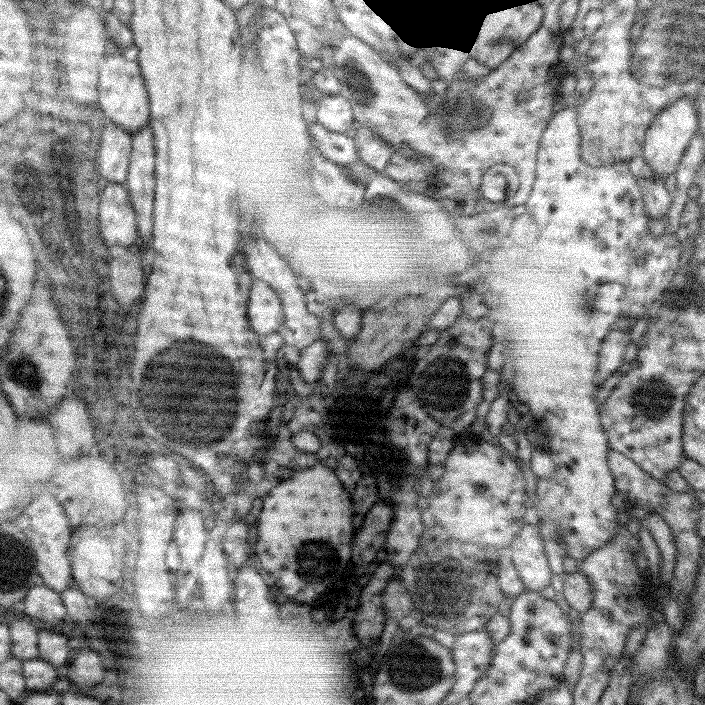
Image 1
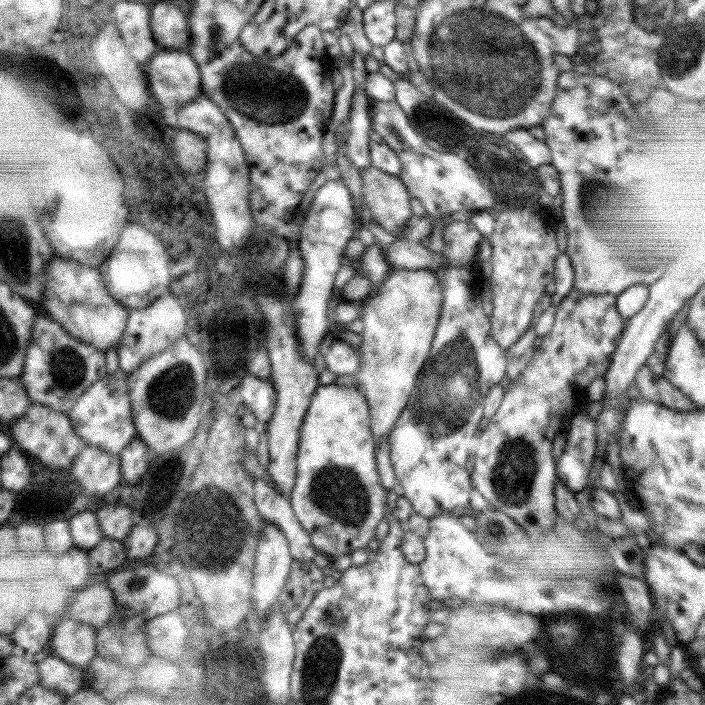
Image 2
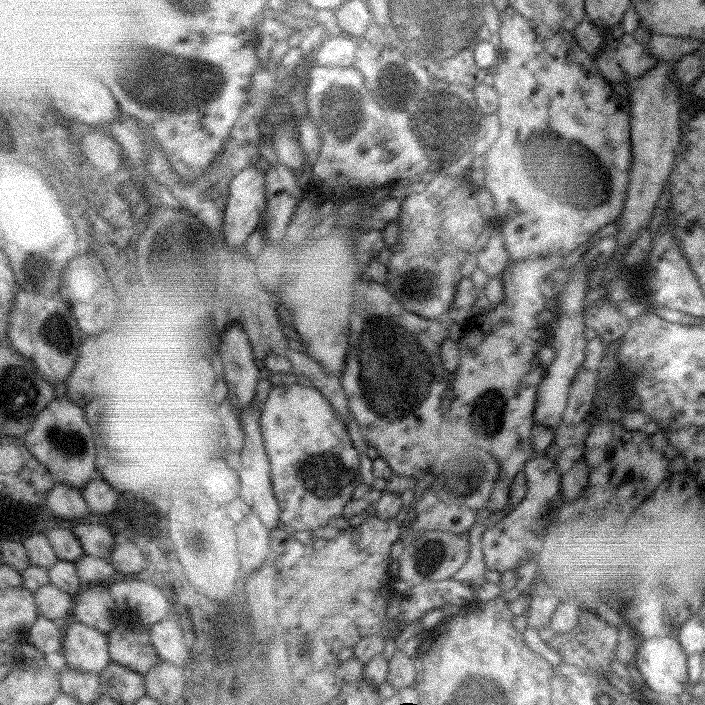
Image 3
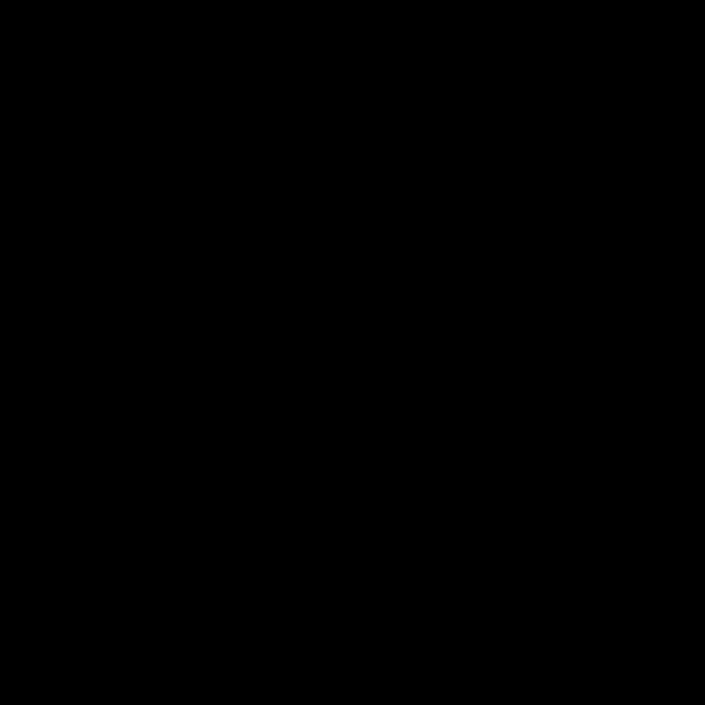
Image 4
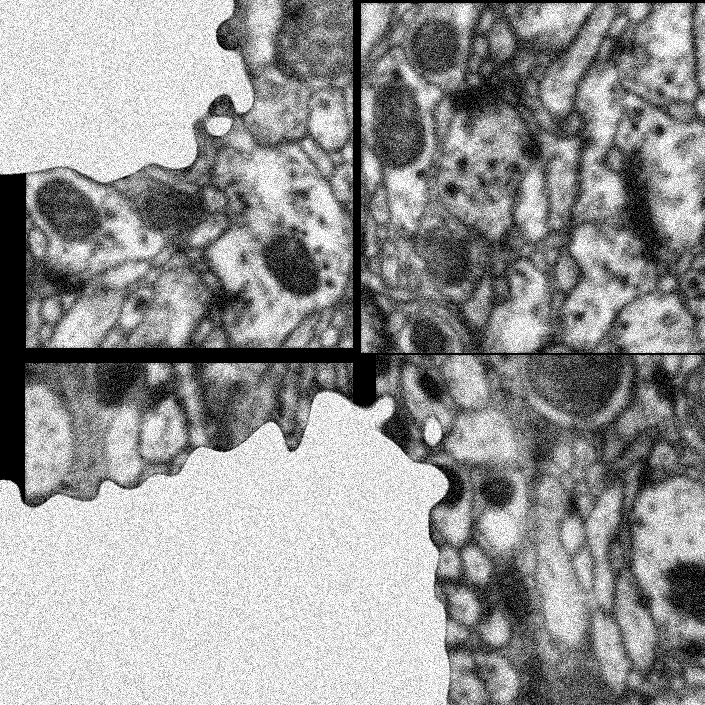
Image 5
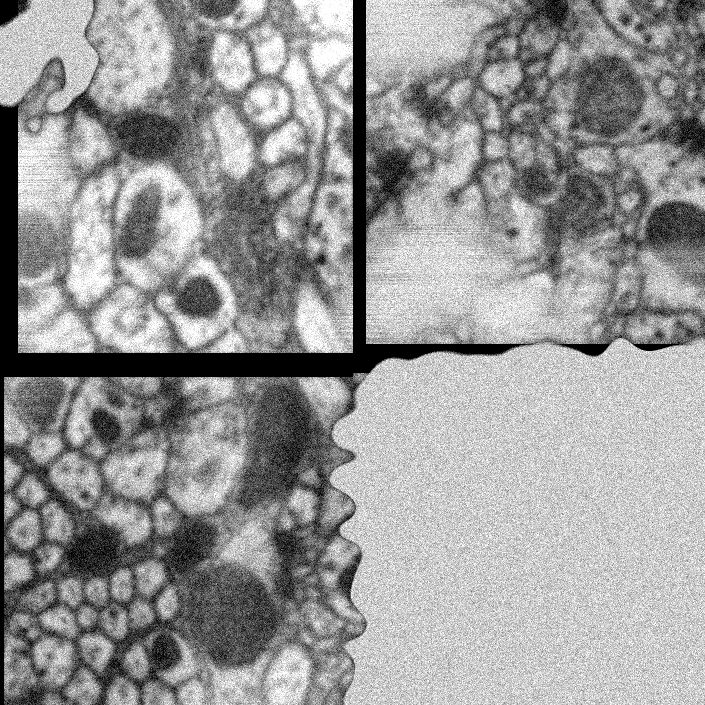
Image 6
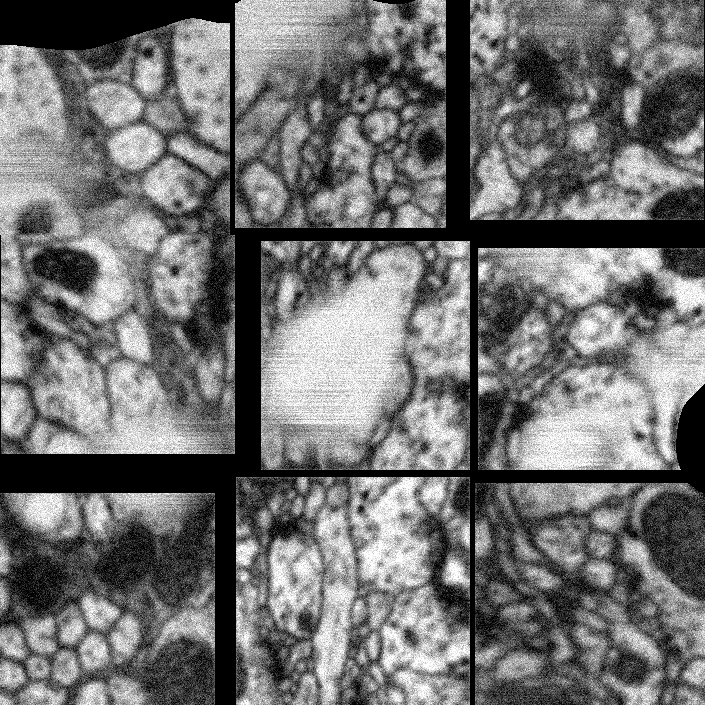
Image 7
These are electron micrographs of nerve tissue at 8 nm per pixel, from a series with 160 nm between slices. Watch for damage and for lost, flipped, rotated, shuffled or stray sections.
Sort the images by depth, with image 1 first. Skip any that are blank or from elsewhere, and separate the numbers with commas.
1, 5, 3, 2, 6, 7

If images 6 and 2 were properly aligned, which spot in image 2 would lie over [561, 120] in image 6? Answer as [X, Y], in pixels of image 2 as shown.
[441, 62]

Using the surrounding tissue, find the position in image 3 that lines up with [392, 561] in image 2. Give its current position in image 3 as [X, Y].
[372, 517]

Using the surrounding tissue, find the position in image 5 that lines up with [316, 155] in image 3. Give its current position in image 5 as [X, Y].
[49, 241]

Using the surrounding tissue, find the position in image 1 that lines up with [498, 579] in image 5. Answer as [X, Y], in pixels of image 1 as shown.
[96, 601]

